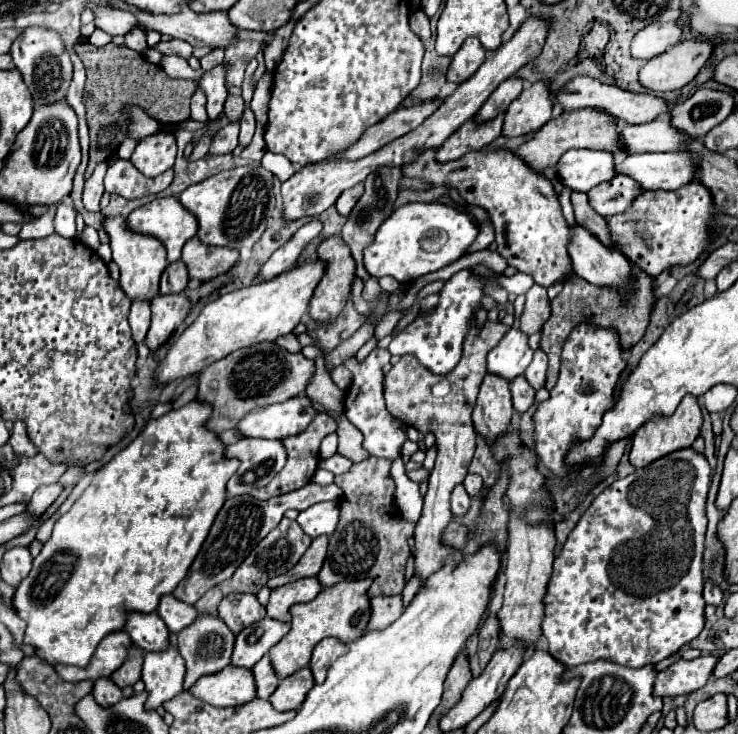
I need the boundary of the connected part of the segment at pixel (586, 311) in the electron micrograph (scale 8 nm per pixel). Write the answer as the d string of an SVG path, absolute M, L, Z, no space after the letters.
M633 265L635 281L637 281L637 291L631 295L631 299L625 303L613 289L599 289L595 285L587 285L581 277L571 277L565 285L563 291L551 301L551 317L541 329L541 343L539 347L547 353L549 357L549 369L547 369L547 383L545 389L551 391L553 385L557 383L559 377L559 361L561 361L561 349L563 343L567 341L569 333L575 329L575 325L591 319L593 325L601 329L615 329L619 335L619 345L621 349L631 349L637 341L641 341L647 325L649 325L649 315L653 309L653 279L645 277L645 273Z

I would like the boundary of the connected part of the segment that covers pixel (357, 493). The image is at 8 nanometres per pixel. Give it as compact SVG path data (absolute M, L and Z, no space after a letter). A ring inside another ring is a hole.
M369 457L361 463L353 463L353 467L335 477L335 485L343 489L341 499L341 515L337 529L329 537L327 557L323 569L319 571L319 581L323 587L331 587L339 581L365 579L371 577L373 585L369 595L399 595L403 591L403 571L409 559L409 539L413 537L415 523L405 521L399 511L381 511L377 507L395 507L393 493L395 483L389 477L391 461ZM405 539L405 545L403 545Z

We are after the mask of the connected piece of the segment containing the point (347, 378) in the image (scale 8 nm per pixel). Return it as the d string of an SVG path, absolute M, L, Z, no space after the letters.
M339 365L339 367L335 367L335 369L331 371L331 379L335 381L335 385L337 385L339 389L343 389L343 391L345 391L345 389L351 385L353 375L351 375L351 371L349 371L347 367Z

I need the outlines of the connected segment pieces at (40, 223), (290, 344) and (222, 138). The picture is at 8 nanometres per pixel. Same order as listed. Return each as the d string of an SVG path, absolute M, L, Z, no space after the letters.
M51 205L51 209L43 217L25 223L19 233L19 239L43 239L49 233L53 233L53 215L55 215L55 205Z
M289 333L289 335L283 335L283 337L279 337L277 339L277 345L281 347L281 349L285 349L285 351L289 351L289 353L299 353L303 347L301 347L301 343L297 341L297 337L293 335L293 333Z
M231 123L227 127L223 127L217 137L211 143L209 155L223 155L223 153L231 153L237 147L237 137L239 137L239 123Z

